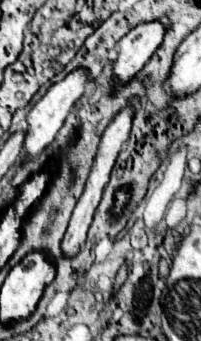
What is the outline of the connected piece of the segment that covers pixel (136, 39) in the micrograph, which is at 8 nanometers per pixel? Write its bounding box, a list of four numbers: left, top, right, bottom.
[114,20,168,82]

